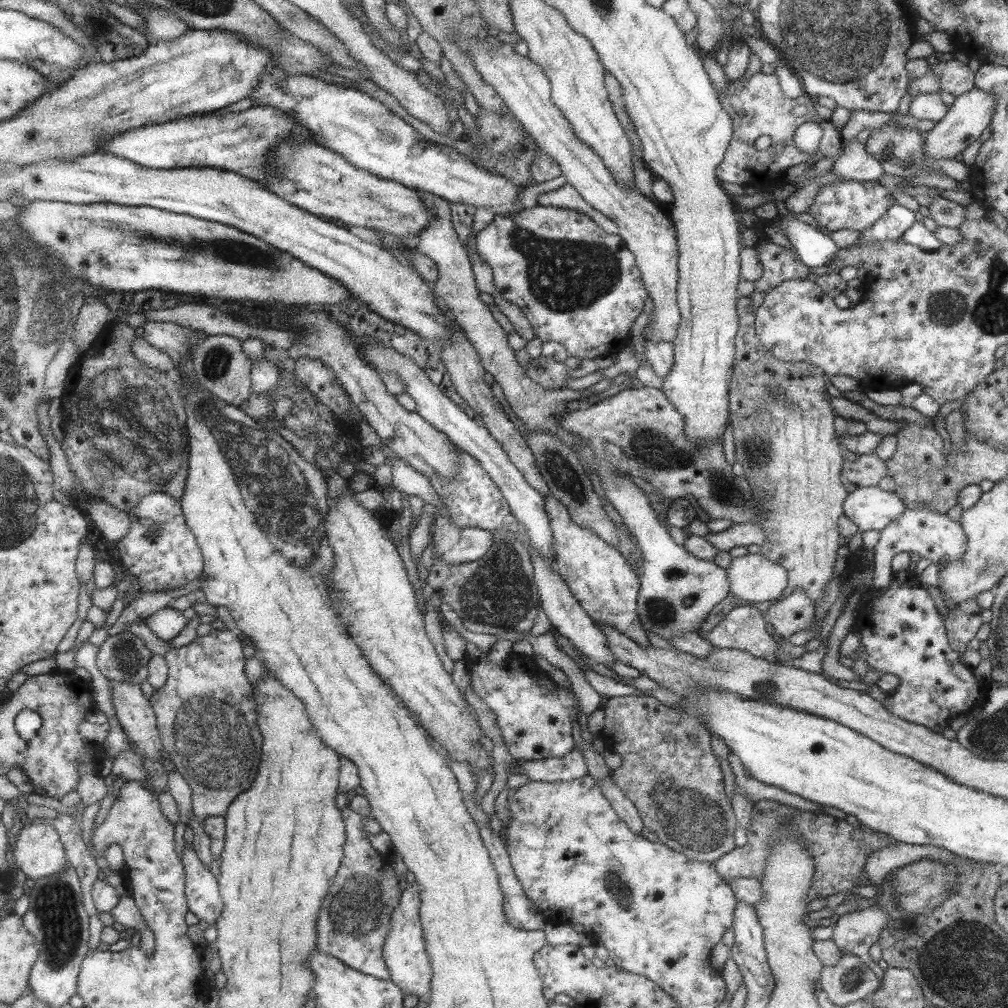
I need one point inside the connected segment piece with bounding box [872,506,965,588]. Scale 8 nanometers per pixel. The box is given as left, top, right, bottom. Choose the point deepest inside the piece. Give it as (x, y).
(932, 535)

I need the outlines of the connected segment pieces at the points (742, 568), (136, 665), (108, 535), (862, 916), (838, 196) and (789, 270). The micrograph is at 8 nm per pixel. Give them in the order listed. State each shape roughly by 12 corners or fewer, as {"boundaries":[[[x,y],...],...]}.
{"boundaries":[[[761,553],[731,558],[731,591],[743,603],[779,599],[787,573]],[[130,631],[109,636],[97,652],[111,682],[140,685],[153,654]],[[105,500],[85,512],[107,540],[131,531],[130,514]],[[881,907],[844,913],[830,938],[859,957],[879,986],[884,970],[868,950],[887,923]],[[879,181],[819,186],[806,212],[862,231],[893,204]],[[759,237],[755,249],[763,268],[755,292],[785,280],[803,280],[809,267],[797,251]]]}

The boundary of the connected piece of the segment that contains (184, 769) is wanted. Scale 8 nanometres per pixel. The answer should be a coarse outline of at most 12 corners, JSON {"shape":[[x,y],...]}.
{"shape":[[235,631],[164,654],[150,696],[192,814],[227,817],[263,737]]}

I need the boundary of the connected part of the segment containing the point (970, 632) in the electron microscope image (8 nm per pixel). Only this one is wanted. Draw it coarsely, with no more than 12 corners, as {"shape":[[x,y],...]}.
{"shape":[[969,599],[947,612],[949,644],[965,652],[983,626],[982,608]]}

